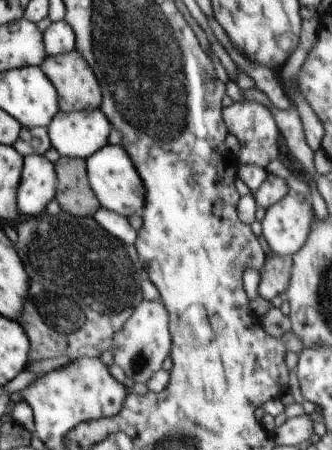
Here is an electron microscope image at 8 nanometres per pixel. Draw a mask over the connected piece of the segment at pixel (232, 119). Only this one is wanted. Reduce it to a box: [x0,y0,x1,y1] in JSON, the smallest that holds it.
[222,101,281,169]

